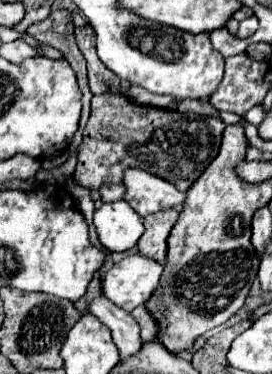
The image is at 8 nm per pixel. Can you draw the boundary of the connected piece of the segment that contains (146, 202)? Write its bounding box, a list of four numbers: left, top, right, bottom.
[125,171,185,217]

